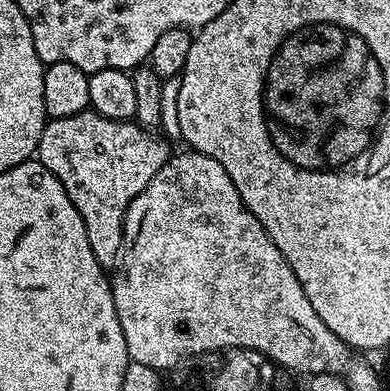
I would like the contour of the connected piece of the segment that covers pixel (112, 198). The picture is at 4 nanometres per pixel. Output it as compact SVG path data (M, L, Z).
M92 110L71 114L71 118L49 120L39 138L36 159L47 166L47 170L59 178L63 190L67 190L67 198L71 198L75 210L79 210L79 218L83 218L83 226L87 226L87 242L91 242L95 258L106 270L112 269L121 255L127 206L131 206L133 199L145 189L151 178L155 178L155 174L159 174L170 158L171 149L164 143L169 145L160 135L140 128L133 120L103 118Z

